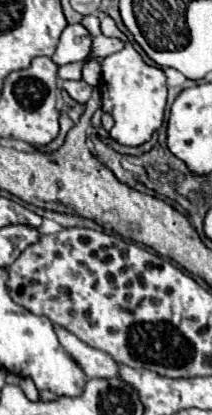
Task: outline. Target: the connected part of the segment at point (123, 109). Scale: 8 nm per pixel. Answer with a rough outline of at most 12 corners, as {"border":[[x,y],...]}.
{"border":[[111,16],[125,48],[101,64],[109,136],[141,146],[161,128],[165,72],[143,62]]}

